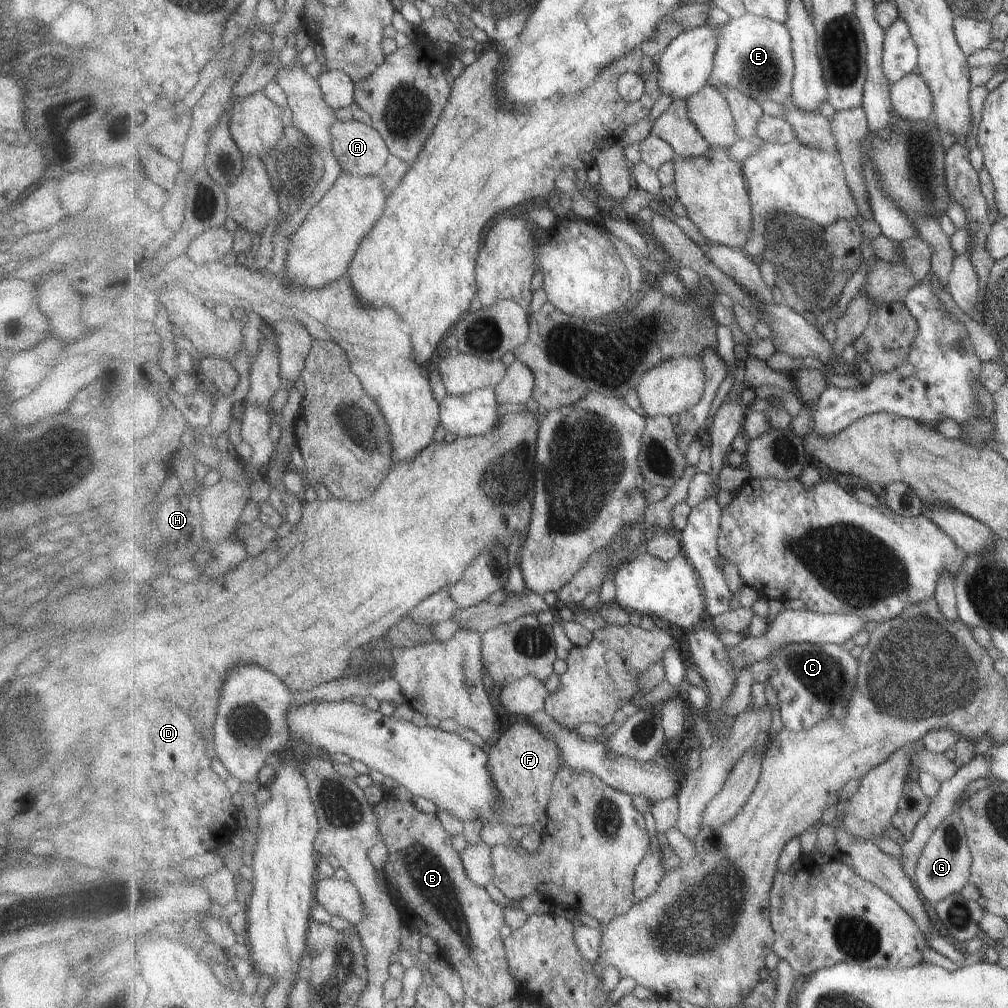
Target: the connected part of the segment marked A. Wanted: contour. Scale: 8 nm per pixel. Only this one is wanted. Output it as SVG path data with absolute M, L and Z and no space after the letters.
M337 121L330 131L332 147L344 173L360 177L379 175L393 156L381 133L363 122Z

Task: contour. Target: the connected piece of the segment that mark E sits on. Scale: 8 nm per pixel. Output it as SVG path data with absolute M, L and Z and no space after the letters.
M745 12L718 30L718 50L708 80L711 86L737 87L760 103L769 100L781 106L792 94L795 76L792 34L785 23Z

